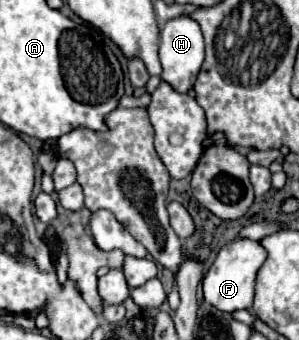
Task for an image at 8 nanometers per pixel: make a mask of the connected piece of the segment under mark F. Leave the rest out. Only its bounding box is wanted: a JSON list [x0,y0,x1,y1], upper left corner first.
[202,240,266,312]

